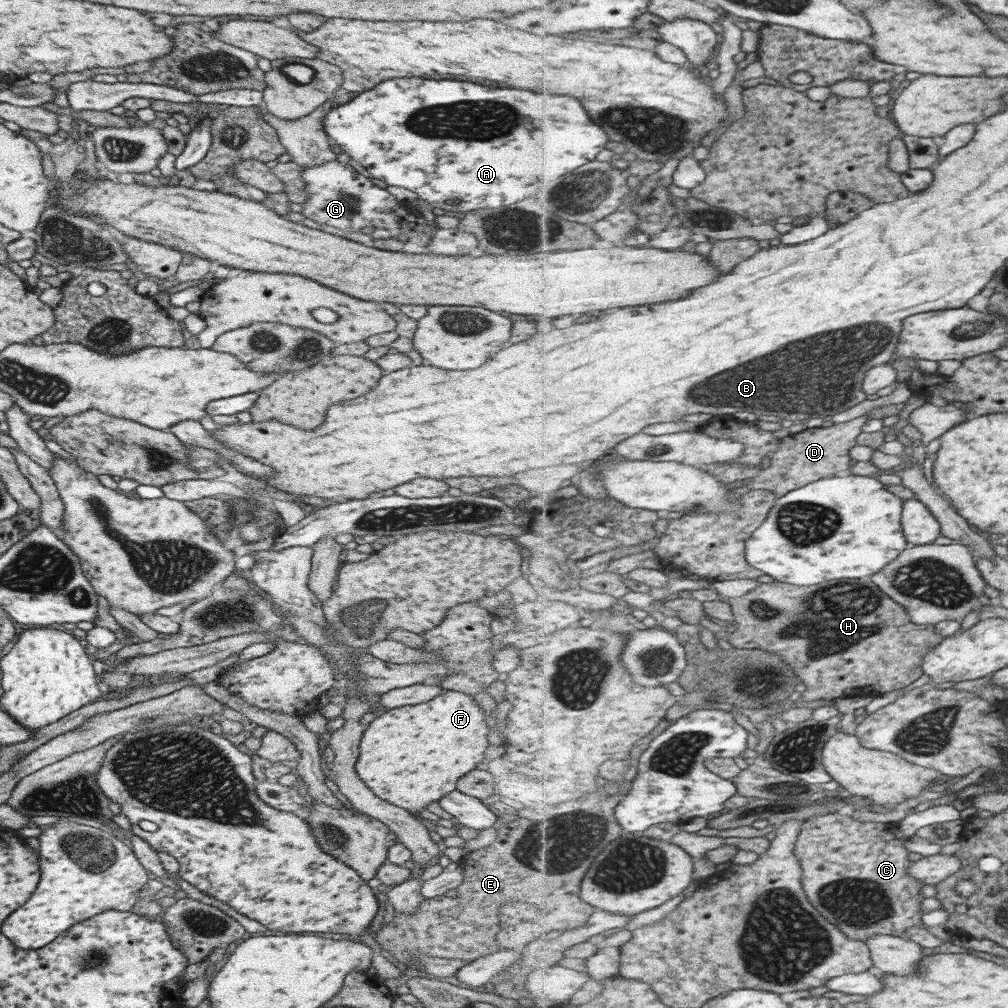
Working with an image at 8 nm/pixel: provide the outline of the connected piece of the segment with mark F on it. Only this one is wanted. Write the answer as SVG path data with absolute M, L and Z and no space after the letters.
M446 690L441 694L438 694L435 698L432 698L432 700L419 703L418 705L399 706L397 708L377 712L375 718L365 725L365 728L361 733L361 738L358 744L358 757L356 758L354 769L359 780L361 780L363 784L366 784L367 788L377 796L377 798L401 807L409 814L420 813L429 803L438 801L442 796L451 792L455 788L455 781L458 778L461 778L463 774L473 769L475 764L485 761L483 752L485 752L485 748L487 748L489 743L487 740L487 733L488 727L485 725L485 722L483 722L483 709L475 704L473 697L464 692Z

